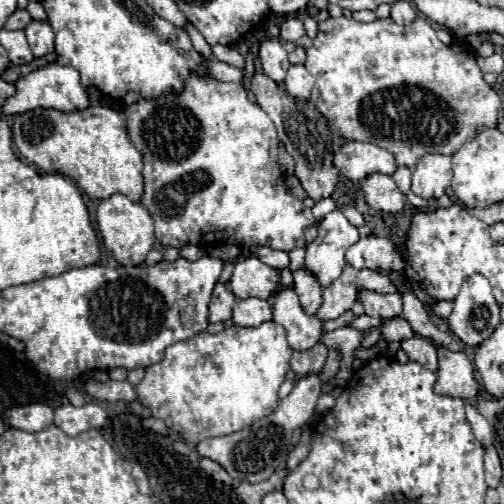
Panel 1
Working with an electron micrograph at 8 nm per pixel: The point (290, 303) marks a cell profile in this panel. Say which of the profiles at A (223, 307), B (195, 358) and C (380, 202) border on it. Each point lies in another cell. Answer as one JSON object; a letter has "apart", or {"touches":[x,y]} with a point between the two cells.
{"A":"apart","B":{"touches":[285,334]},"C":"apart"}

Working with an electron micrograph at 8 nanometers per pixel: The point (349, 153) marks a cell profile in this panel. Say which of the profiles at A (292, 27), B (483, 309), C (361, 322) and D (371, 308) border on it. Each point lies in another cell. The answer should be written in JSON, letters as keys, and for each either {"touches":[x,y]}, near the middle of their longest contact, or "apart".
{"A":"apart","B":"apart","C":"apart","D":"apart"}

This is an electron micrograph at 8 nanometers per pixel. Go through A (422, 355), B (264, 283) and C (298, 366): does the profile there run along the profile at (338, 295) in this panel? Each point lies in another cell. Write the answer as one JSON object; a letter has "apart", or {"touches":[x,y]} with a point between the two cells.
{"A":"apart","B":"apart","C":"apart"}

